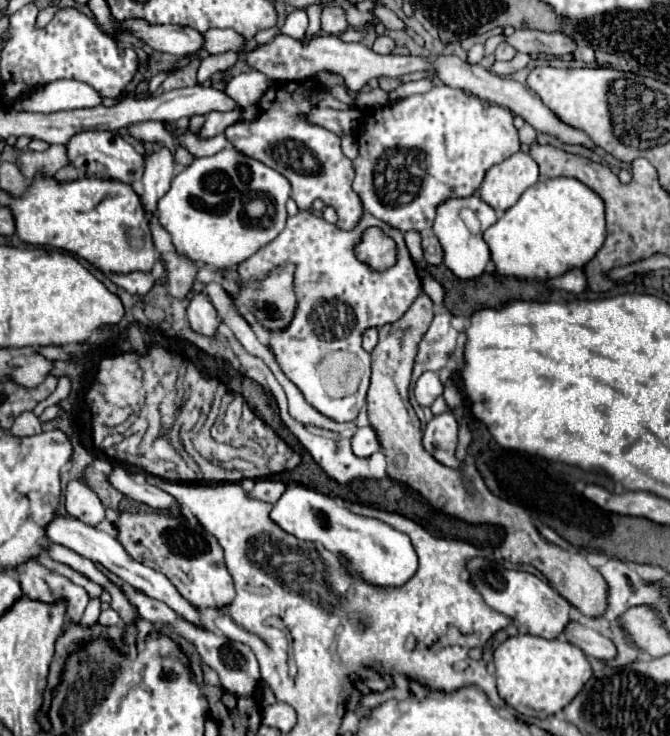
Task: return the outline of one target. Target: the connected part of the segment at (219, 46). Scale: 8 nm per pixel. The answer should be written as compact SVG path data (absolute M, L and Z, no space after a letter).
M211 28L205 32L203 50L209 54L219 54L225 50L239 50L241 56L247 52L243 48L243 38L239 34L235 34L233 30L219 30L219 28Z

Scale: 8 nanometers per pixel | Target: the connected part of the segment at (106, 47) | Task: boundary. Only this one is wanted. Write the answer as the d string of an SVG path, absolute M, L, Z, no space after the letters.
M27 4L11 16L11 40L1 52L1 76L5 82L3 100L7 104L21 94L33 92L59 78L85 82L93 86L103 98L117 98L125 90L139 68L133 48L121 50L119 44L103 34L91 18L73 8L59 10L43 30L37 30L37 12L39 10L35 4Z

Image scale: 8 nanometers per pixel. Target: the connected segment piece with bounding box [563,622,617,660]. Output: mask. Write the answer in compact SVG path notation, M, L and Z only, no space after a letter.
M571 622L563 636L571 644L579 646L587 656L593 656L597 660L613 660L617 656L617 648L607 636L603 636L587 626L581 626L579 622Z

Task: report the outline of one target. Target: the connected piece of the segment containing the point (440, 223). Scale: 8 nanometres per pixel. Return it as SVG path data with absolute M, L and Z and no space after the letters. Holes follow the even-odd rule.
M471 196L471 198L455 198L455 200L447 200L445 204L441 204L437 208L437 218L435 218L435 224L433 224L433 232L435 236L439 238L441 246L443 246L443 262L445 266L459 278L463 280L469 280L469 278L477 278L481 274L485 273L486 267L489 264L489 248L487 244L483 242L483 232L493 224L497 222L497 214L495 210L485 204L479 196ZM465 210L471 210L479 222L477 230L471 230L469 224L463 220L463 212Z

